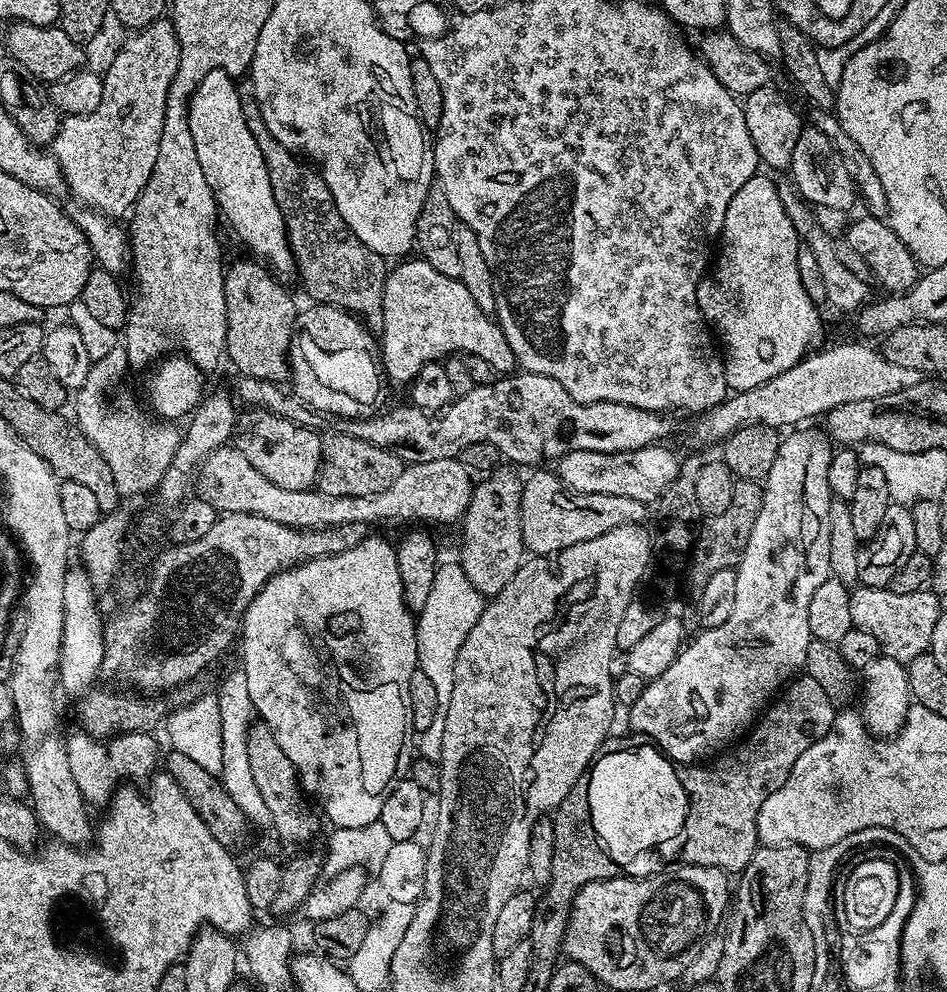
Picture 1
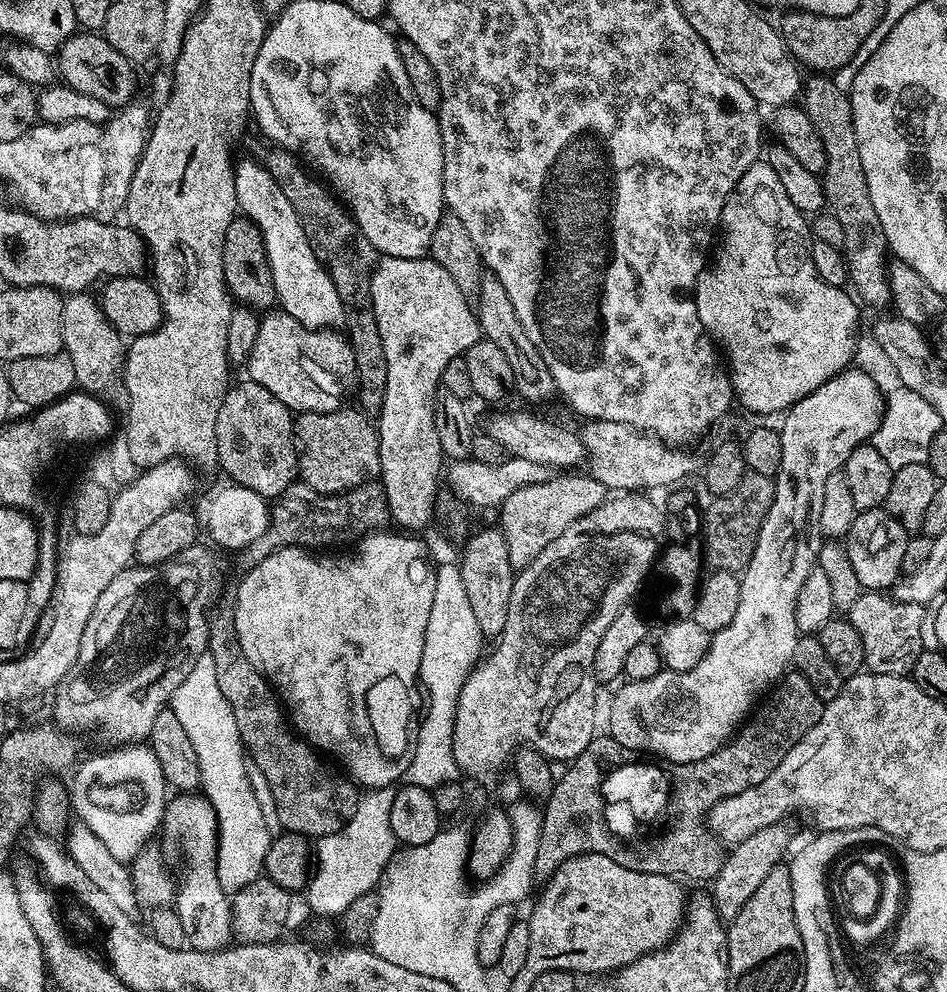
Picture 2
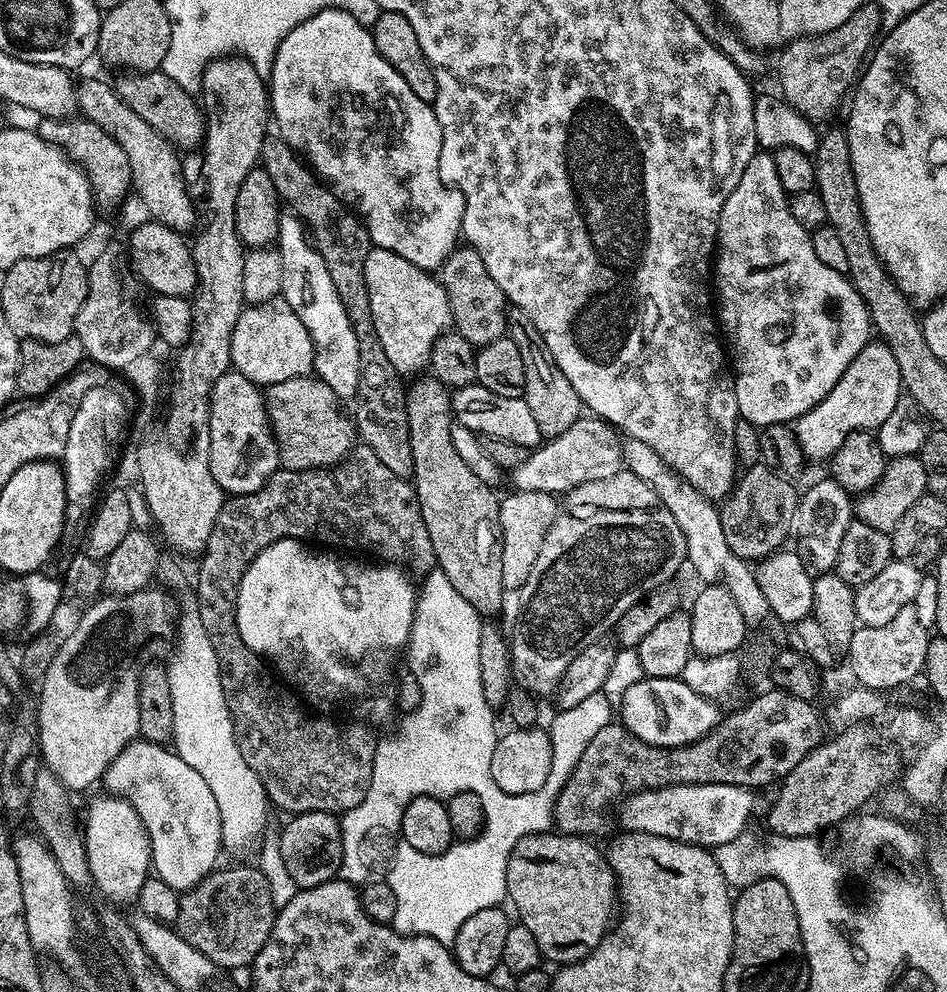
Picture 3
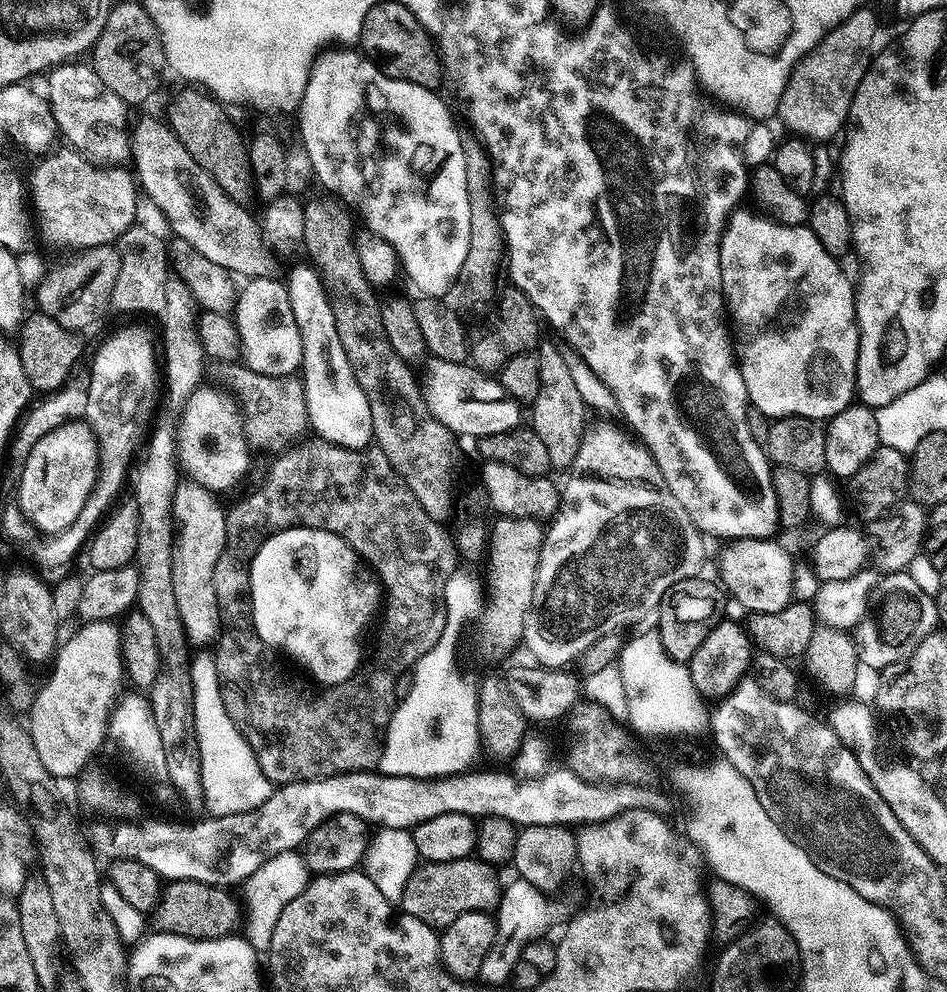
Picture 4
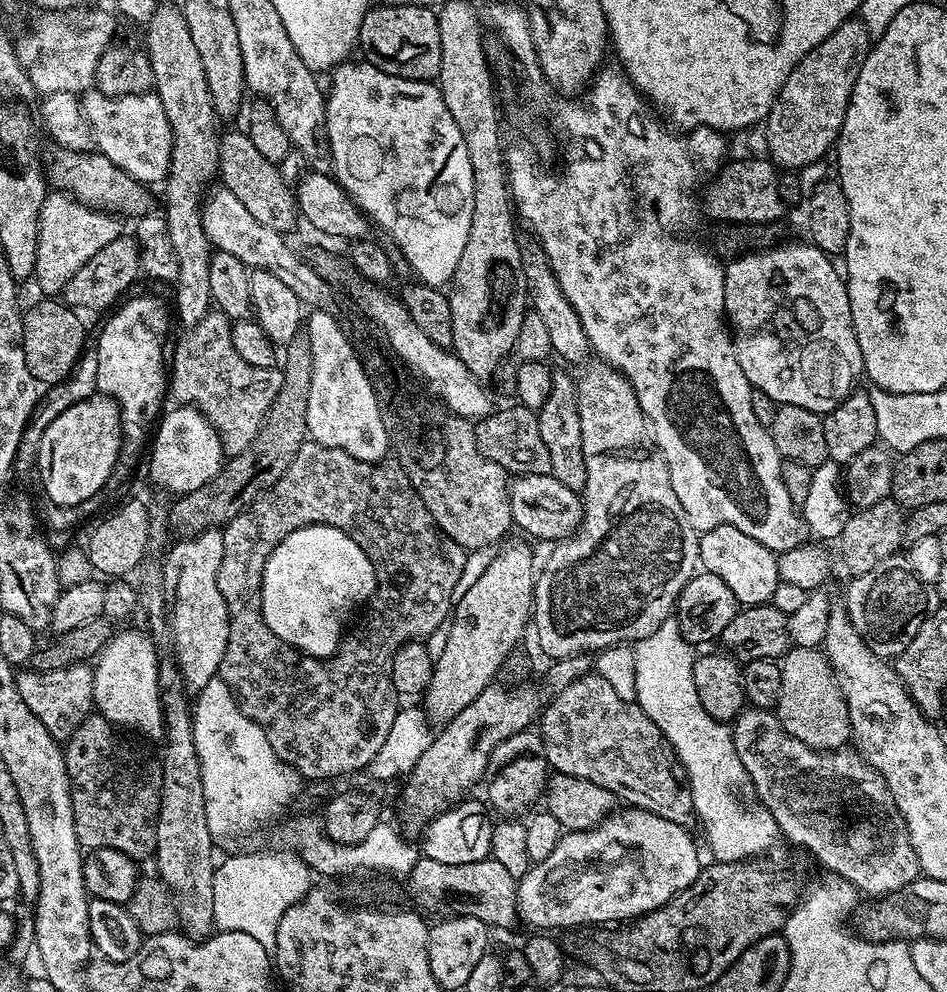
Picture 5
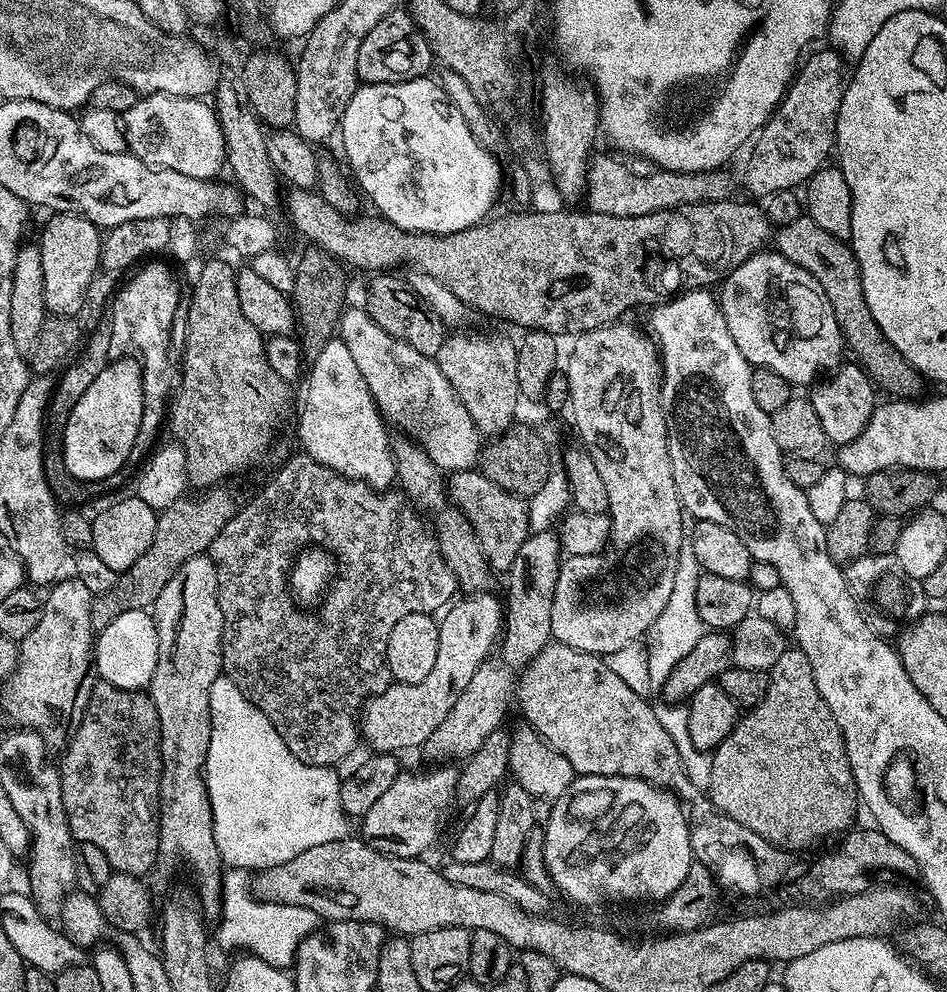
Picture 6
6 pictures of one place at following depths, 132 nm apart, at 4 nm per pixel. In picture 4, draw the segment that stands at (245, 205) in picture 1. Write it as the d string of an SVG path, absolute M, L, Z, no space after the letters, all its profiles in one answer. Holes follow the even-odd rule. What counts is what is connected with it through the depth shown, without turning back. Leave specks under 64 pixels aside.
M303 263L286 276L286 283L290 306L303 340L302 379L308 399L308 423L311 431L321 440L329 440L331 444L340 444L343 448L363 449L373 439L370 402L366 402L366 394L362 386L358 386L348 351L338 336L330 289L318 267Z

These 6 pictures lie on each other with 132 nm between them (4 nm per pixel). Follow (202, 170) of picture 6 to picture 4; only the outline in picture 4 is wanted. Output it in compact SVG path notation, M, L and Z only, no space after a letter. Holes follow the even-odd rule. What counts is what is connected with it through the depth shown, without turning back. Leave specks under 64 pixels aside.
M69 62L58 64L55 68L47 73L48 79L48 96L46 103L52 117L56 119L56 126L61 137L65 136L67 143L75 148L89 160L95 160L105 166L112 166L117 163L120 151L126 148L126 124L124 128L124 112L122 102L114 90L110 90L98 78L98 74L84 62Z

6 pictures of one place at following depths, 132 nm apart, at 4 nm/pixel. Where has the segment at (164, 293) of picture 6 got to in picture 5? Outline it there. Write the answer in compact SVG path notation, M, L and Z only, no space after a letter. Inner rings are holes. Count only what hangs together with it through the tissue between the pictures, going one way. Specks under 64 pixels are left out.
M136 296L127 300L111 313L113 316L101 326L100 337L94 341L98 354L96 392L116 401L124 435L120 440L120 461L112 471L113 485L122 483L139 462L140 451L143 448L145 451L161 415L160 403L164 400L164 392L166 396L164 339L168 336L168 312L163 302L152 296Z

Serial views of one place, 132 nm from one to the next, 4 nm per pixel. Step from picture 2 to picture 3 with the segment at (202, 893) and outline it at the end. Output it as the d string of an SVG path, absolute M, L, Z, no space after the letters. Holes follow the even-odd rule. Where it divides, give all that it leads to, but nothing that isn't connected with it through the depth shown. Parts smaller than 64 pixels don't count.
M143 738L130 740L104 769L102 784L108 787L105 789L109 793L123 797L134 806L151 841L151 871L174 891L179 894L187 892L207 878L217 867L216 859L222 856L222 826L218 802L214 802L214 794L210 791L210 786L206 786L202 774L198 774L194 766L186 766L186 762L182 762L180 755L171 747L155 744Z

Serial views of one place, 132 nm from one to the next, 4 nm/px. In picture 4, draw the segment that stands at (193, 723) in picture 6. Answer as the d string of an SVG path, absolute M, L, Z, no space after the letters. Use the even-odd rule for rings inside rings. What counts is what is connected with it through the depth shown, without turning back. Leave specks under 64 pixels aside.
M188 478L177 484L172 503L172 518L176 523L172 541L174 602L187 635L209 641L217 635L216 619L220 616L222 605L221 593L214 582L214 566L218 566L218 558L226 546L228 517L220 500L221 497L205 484Z

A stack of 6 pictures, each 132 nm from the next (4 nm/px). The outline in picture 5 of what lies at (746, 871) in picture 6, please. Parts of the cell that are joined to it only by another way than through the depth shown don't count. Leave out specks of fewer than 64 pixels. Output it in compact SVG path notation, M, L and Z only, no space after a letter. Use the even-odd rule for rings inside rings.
M589 674L578 678L572 685L561 693L553 695L547 701L546 707L543 709L542 715L539 717L540 724L540 740L544 743L542 753L548 762L549 769L555 770L561 776L573 776L574 778L582 778L586 782L594 782L594 786L602 786L602 790L610 790L616 795L617 801L623 802L625 805L641 808L650 814L658 814L658 818L666 818L675 824L691 825L694 820L692 811L692 795L690 794L690 786L688 785L688 775L686 770L680 764L680 759L676 756L676 751L670 746L670 742L662 734L662 730L658 730L658 726L654 726L654 722L649 716L640 709L639 704L629 702L618 698L618 693L610 686L610 682L606 682L606 678L595 674Z

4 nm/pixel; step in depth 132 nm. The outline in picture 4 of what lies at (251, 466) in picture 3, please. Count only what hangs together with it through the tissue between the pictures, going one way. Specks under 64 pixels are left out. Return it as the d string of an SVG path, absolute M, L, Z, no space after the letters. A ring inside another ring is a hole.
M196 388L186 402L178 425L178 460L183 471L188 471L189 477L217 494L224 494L247 474L254 455L248 441L245 417L240 417L237 397L233 396L220 388Z

